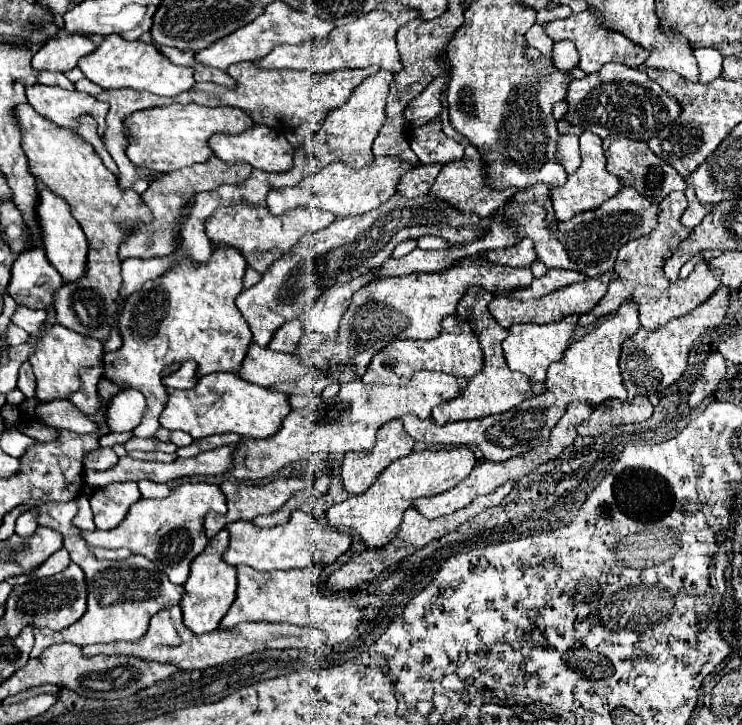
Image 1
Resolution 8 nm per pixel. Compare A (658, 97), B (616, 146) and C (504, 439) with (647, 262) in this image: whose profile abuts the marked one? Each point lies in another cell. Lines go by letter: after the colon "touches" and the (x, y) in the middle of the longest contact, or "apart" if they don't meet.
A: apart
B: touches (670, 193)
C: touches (614, 313)

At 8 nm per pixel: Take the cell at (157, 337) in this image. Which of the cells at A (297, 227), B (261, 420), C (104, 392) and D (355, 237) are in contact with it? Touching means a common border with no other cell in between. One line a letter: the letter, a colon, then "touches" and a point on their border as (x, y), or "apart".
A: touches (236, 248)
B: touches (164, 407)
C: touches (113, 382)
D: touches (243, 316)

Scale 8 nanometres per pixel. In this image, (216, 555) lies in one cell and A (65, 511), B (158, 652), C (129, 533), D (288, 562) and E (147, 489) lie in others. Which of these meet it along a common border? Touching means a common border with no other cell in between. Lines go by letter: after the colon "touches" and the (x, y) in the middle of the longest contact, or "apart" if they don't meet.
A: touches (183, 594)
B: touches (189, 628)
C: touches (193, 559)
D: touches (227, 548)
E: apart

